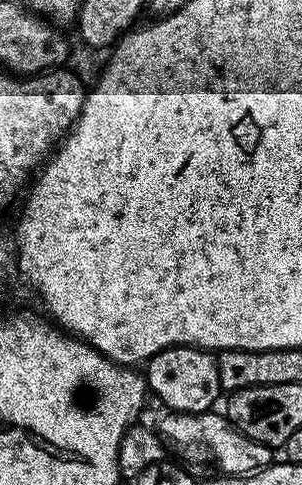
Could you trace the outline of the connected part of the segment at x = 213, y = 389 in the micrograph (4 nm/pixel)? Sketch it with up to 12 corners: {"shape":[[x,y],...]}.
{"shape":[[172,346],[149,359],[147,390],[178,414],[223,394],[217,354]]}

